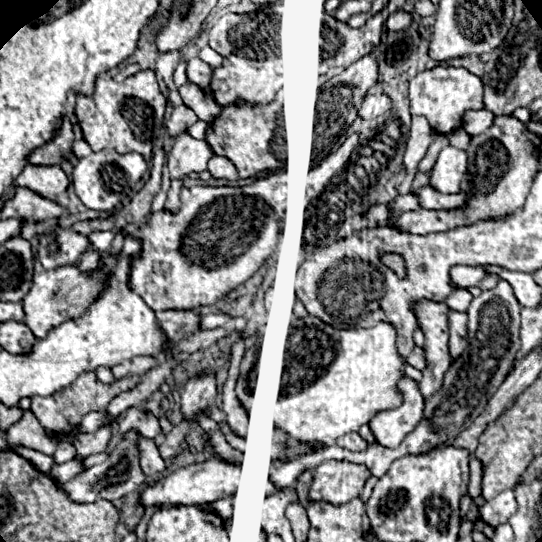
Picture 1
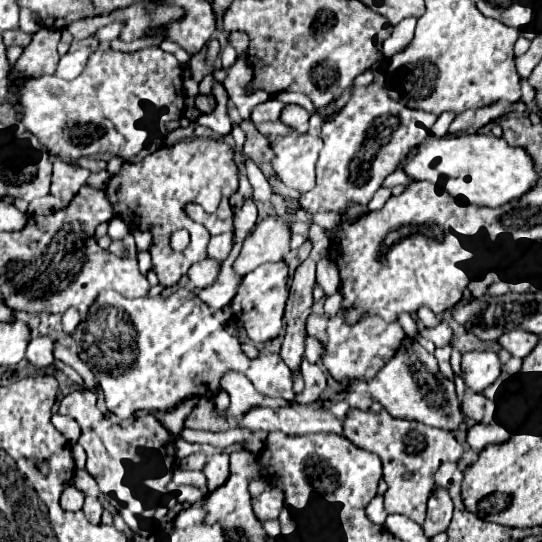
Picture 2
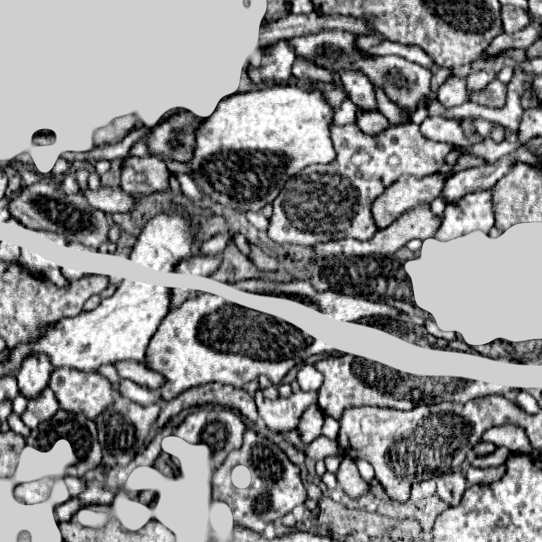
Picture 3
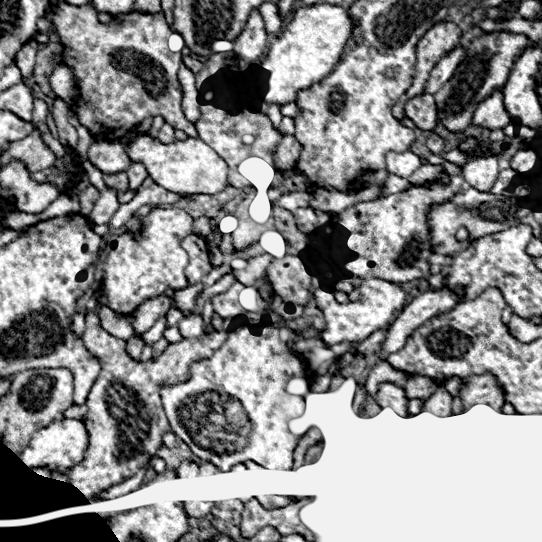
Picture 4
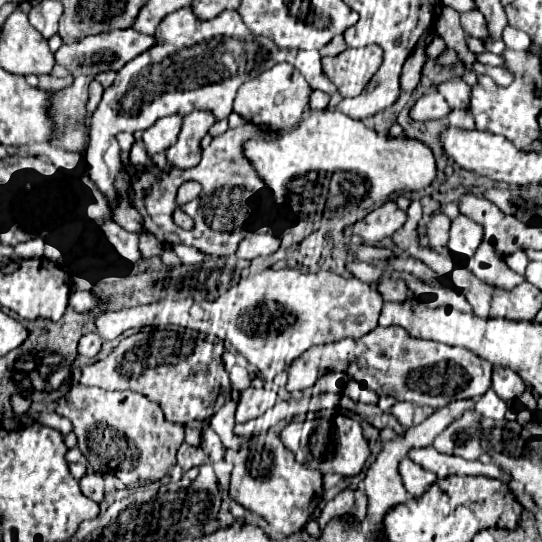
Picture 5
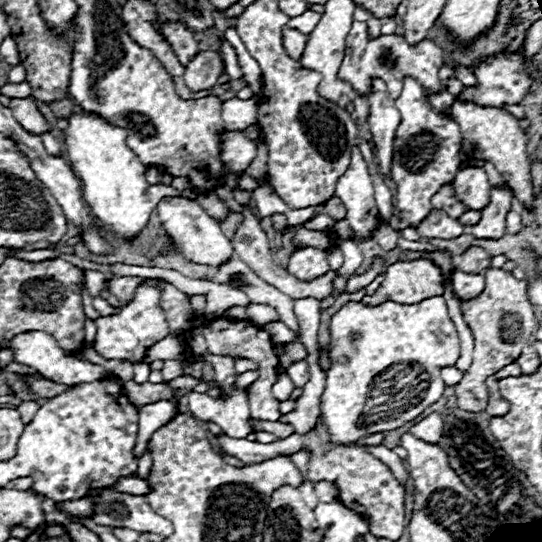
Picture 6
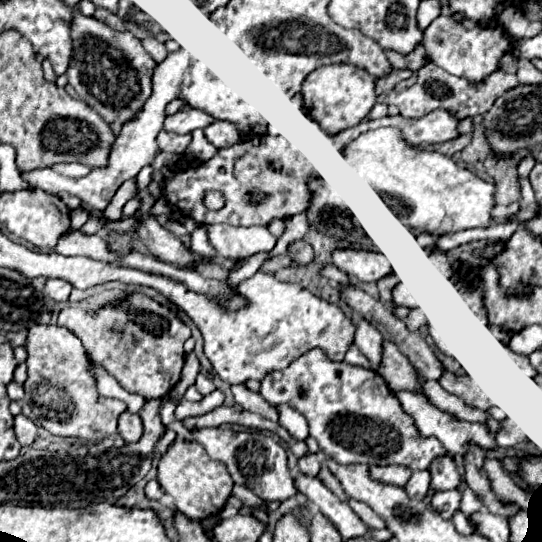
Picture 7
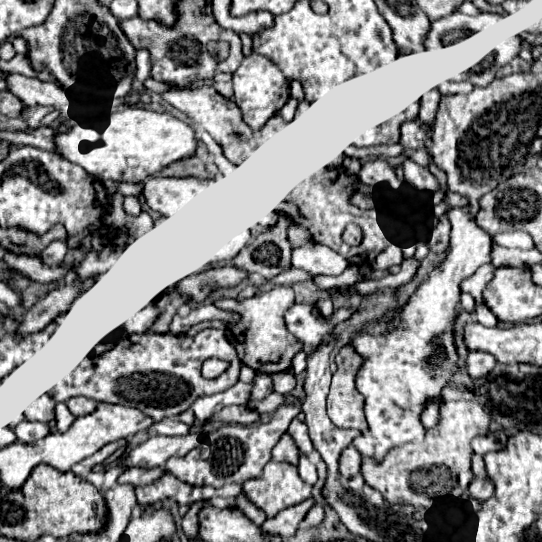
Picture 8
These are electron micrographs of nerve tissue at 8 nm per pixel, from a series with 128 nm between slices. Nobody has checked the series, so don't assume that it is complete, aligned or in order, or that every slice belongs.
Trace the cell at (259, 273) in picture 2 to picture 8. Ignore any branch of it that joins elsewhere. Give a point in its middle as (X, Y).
(305, 328)

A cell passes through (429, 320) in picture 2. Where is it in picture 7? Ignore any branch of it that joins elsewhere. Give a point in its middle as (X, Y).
(371, 343)

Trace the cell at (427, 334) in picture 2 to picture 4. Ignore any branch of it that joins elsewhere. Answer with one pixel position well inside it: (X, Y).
(394, 184)

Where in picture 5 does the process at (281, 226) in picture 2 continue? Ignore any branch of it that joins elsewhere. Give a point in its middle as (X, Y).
(379, 224)

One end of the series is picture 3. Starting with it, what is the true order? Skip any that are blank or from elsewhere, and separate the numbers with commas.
3, 1, 5, 7, 8, 6, 4, 2

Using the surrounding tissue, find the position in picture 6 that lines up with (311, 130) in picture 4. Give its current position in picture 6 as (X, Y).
(175, 176)

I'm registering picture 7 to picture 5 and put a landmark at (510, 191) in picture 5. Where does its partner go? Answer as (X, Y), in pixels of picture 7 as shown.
(539, 259)

